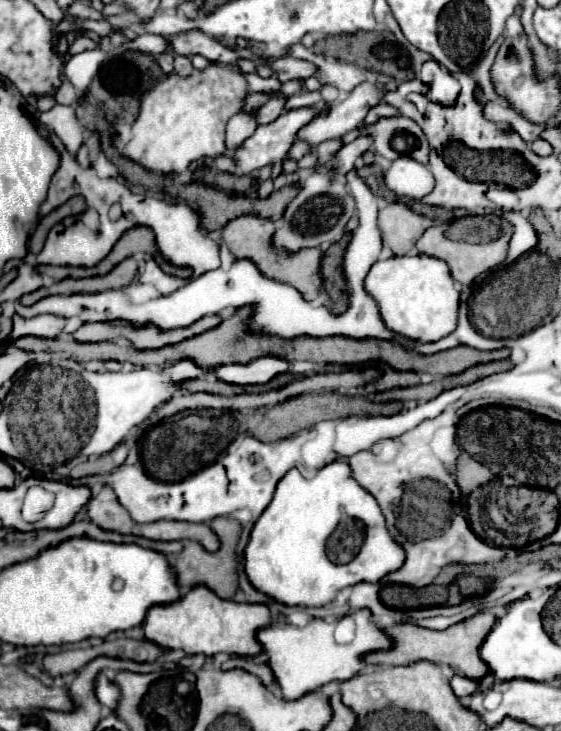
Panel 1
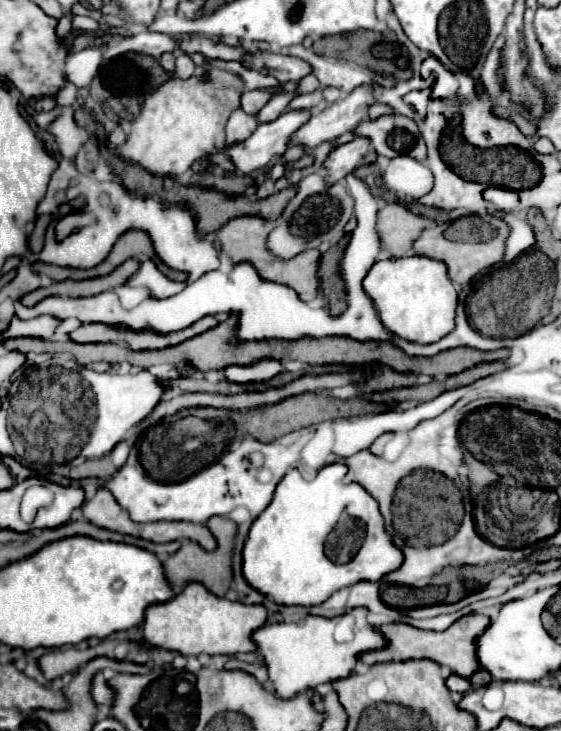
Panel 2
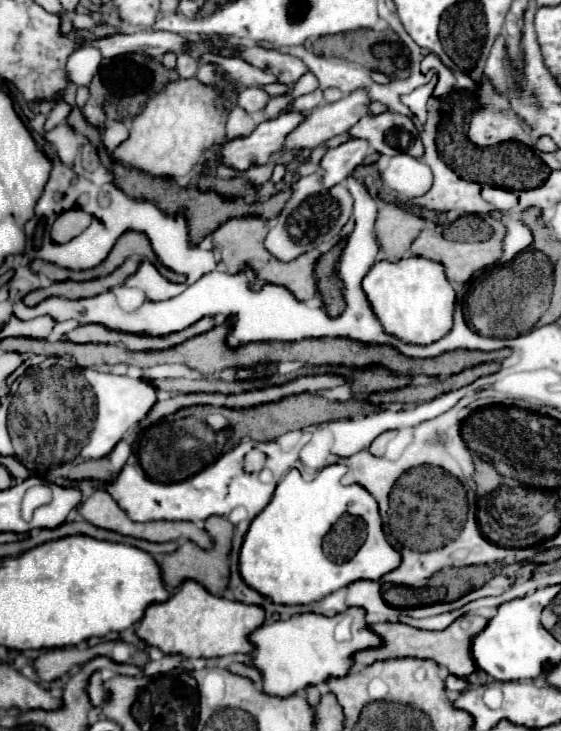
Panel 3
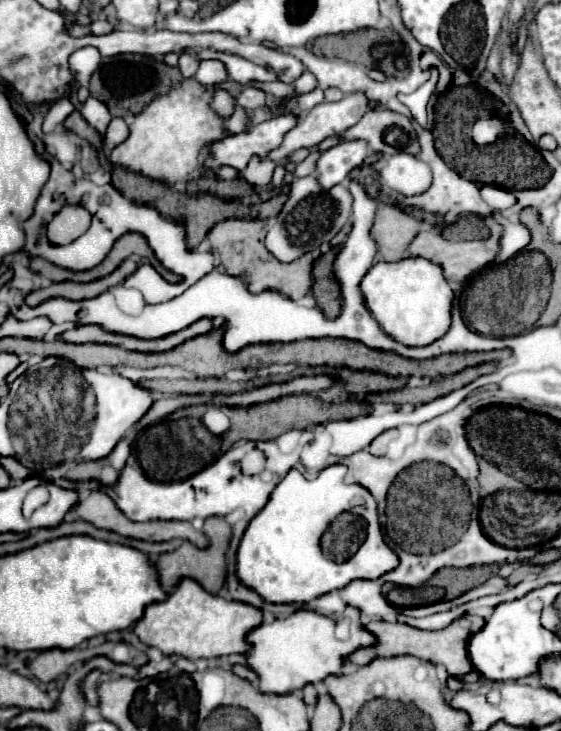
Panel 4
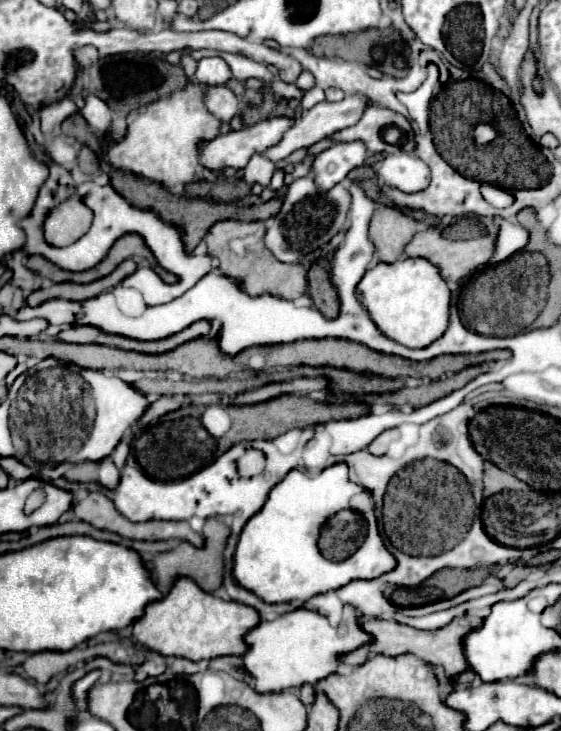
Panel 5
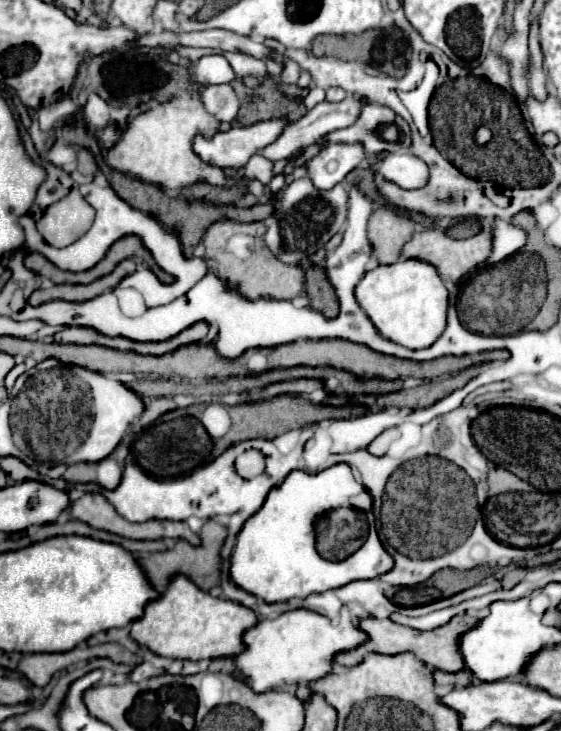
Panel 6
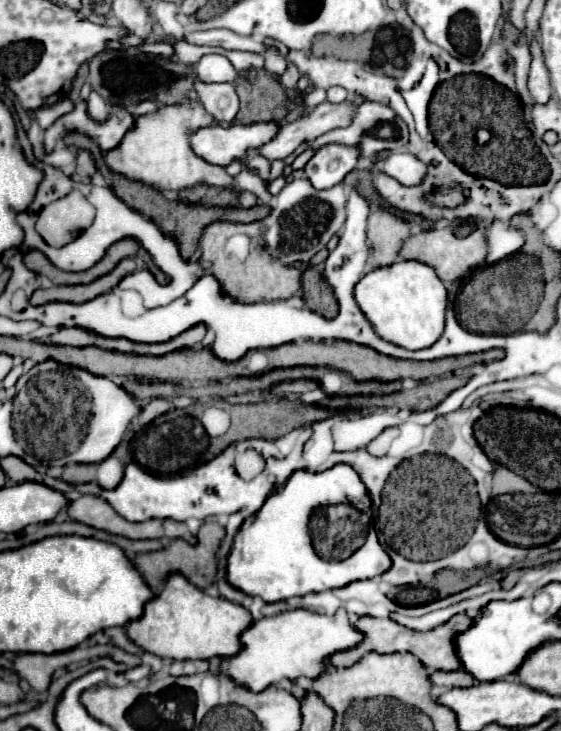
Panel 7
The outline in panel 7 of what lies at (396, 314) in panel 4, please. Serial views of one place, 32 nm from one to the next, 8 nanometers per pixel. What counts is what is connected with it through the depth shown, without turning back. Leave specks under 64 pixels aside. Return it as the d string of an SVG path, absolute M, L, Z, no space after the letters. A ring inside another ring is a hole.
M400 260L368 272L354 290L360 310L366 314L380 338L408 350L432 346L444 332L448 292L434 268L418 260Z

